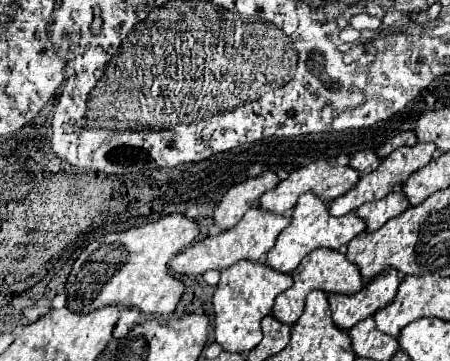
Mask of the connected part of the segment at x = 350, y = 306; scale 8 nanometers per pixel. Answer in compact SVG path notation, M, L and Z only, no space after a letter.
M387 269L355 295L329 295L335 325L343 331L349 331L361 319L371 317L375 311L391 303L397 293L397 287L399 273L395 269Z

